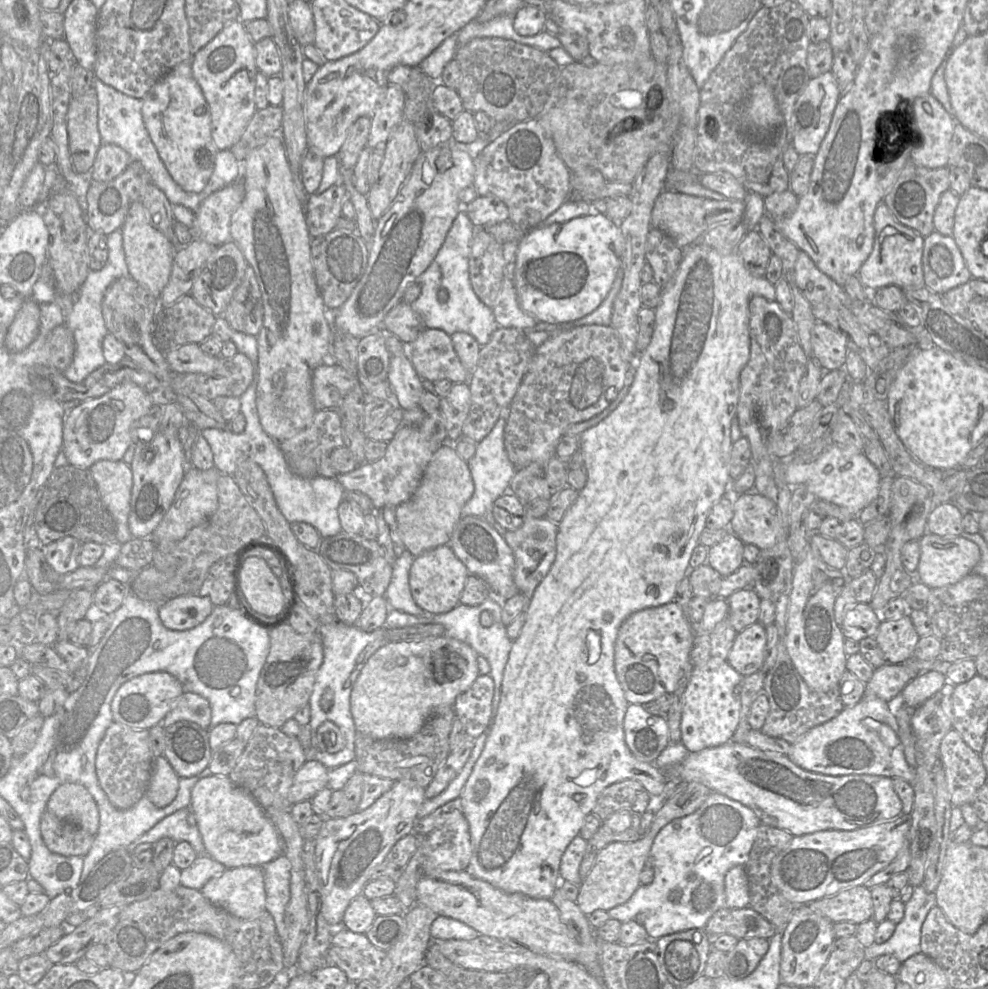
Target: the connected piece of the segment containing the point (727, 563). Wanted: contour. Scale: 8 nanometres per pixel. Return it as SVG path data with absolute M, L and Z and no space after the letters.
M732 532L718 544L708 548L707 564L726 577L744 564L745 544Z

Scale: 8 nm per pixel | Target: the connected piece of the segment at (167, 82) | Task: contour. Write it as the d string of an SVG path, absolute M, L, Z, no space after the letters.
M191 60L162 77L142 102L145 127L171 177L184 191L200 193L214 171L218 149L211 135L209 106L193 77Z

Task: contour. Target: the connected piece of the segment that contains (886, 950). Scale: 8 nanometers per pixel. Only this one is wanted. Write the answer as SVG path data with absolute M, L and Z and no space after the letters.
M922 885L916 886L908 902L904 916L896 924L893 935L884 943L873 943L865 948L865 959L874 961L881 955L890 954L900 963L921 952L921 928L932 907L936 904L935 892L928 893Z

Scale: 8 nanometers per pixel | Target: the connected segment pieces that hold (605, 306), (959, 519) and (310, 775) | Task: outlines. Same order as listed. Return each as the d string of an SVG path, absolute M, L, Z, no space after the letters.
M620 267L609 293L595 311L573 322L555 324L557 327L552 333L561 333L584 325L611 325L614 301L621 289L623 278L624 270Z
M954 502L935 505L928 516L927 531L939 536L961 535L964 512Z
M306 760L296 773L289 791L292 805L311 800L319 791L328 787L329 769L317 760Z

